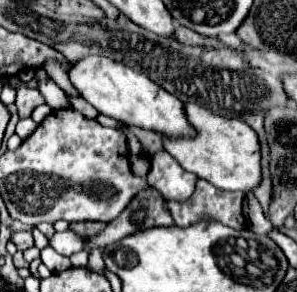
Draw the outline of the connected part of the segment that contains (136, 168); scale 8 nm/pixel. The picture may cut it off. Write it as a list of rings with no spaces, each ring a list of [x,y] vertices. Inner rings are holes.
[[[131,156],[131,172],[135,176],[147,176],[149,160],[145,156]]]

